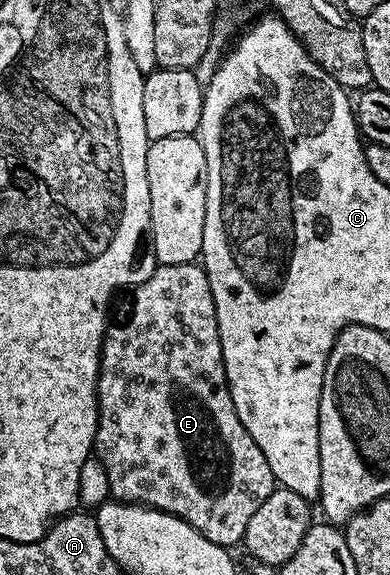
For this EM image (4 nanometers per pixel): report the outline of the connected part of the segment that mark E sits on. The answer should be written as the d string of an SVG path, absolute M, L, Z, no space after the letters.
M197 262L155 266L152 277L133 288L132 295L134 300L130 303L130 320L106 328L98 375L98 428L94 438L94 451L108 473L110 494L120 503L140 503L143 507L154 507L157 511L166 511L169 515L180 517L188 525L192 525L192 529L208 537L208 541L227 549L233 548L233 543L241 544L245 540L252 513L256 513L256 509L260 509L260 505L264 505L266 498L274 492L276 480L272 469L268 469L268 461L264 461L264 453L260 453L260 445L252 441L248 429L244 429L236 413L236 405L232 405L230 387L226 384L224 357L220 349L216 305L206 268Z

